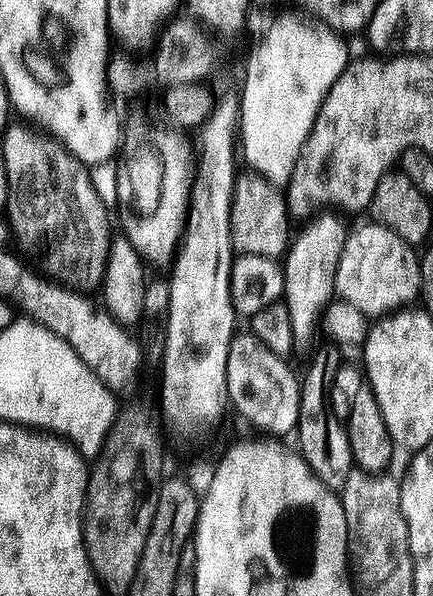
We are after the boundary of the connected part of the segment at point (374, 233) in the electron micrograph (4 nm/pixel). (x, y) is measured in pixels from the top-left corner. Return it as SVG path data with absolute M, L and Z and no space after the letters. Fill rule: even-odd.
M371 221L368 223L365 227L359 228L357 233L348 234L344 241L343 255L340 257L339 263L343 271L340 271L339 268L336 270L334 290L337 292L339 288L343 287L343 290L337 293L338 298L344 303L352 303L364 315L383 317L388 313L398 312L400 308L397 305L397 299L399 301L403 299L403 279L399 279L399 275L403 275L403 265L399 265L401 249L397 247L396 237L391 237L391 231L385 233L385 227ZM359 255L383 255L383 257L369 257L367 267L361 261L361 265L363 265L361 273L363 275L359 277ZM393 281L395 281L395 285L393 285Z

